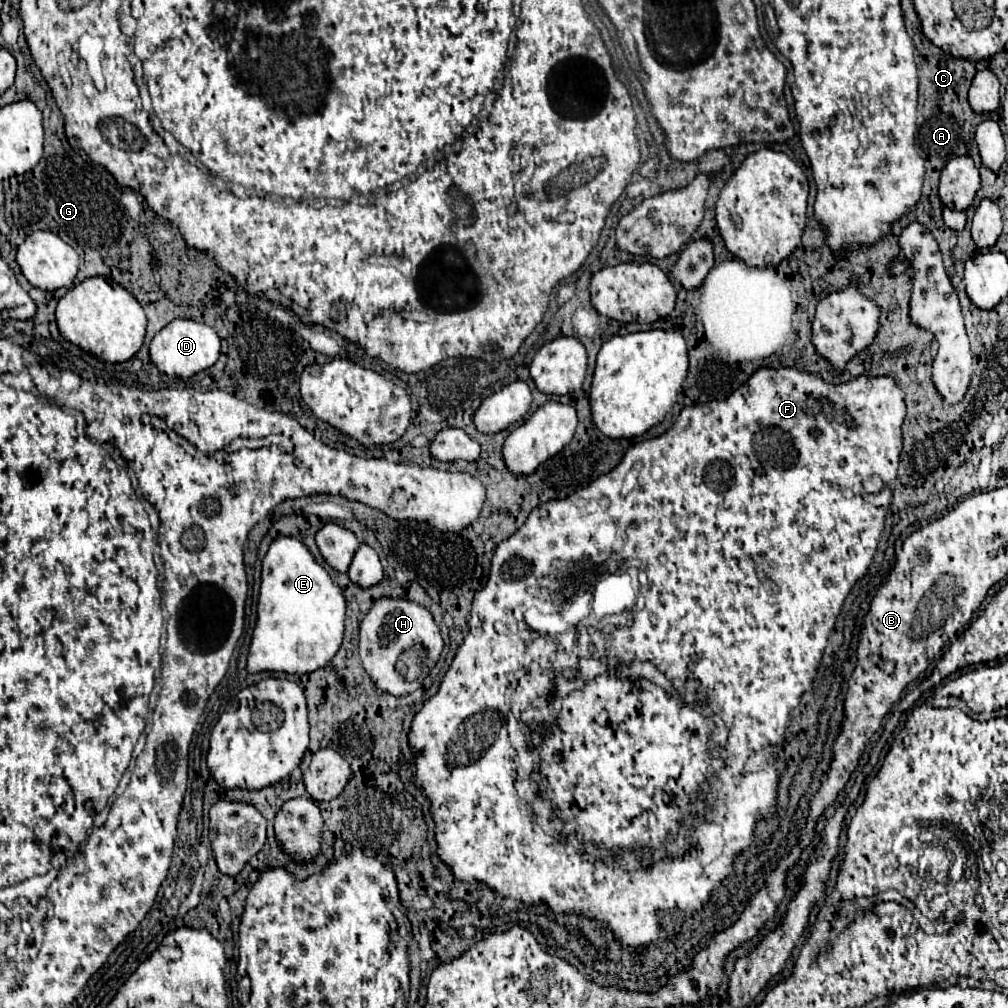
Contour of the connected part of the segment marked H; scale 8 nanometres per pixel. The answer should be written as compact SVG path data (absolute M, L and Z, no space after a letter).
M382 597L372 605L372 609L366 613L366 617L360 623L360 661L362 661L362 667L372 677L372 681L390 695L400 697L400 695L408 695L408 693L416 691L422 685L424 677L428 675L424 671L422 677L418 677L416 681L406 681L396 673L396 659L400 657L400 653L404 649L408 649L416 643L426 645L428 659L430 659L428 669L432 669L438 663L440 653L444 649L442 631L436 625L432 613L414 601Z

